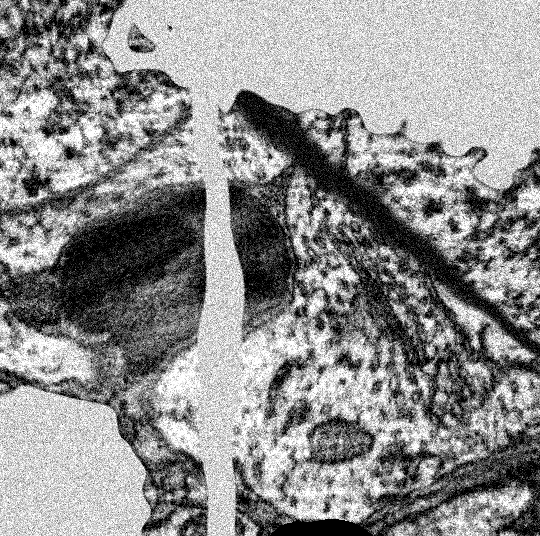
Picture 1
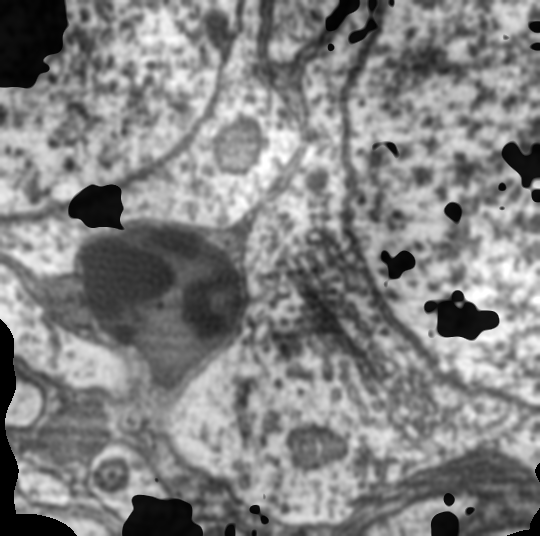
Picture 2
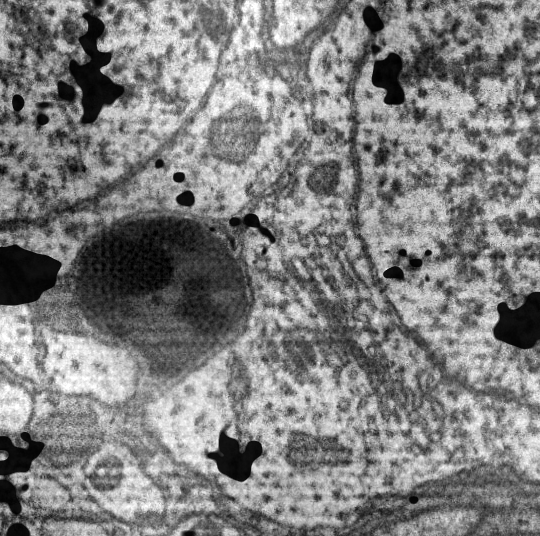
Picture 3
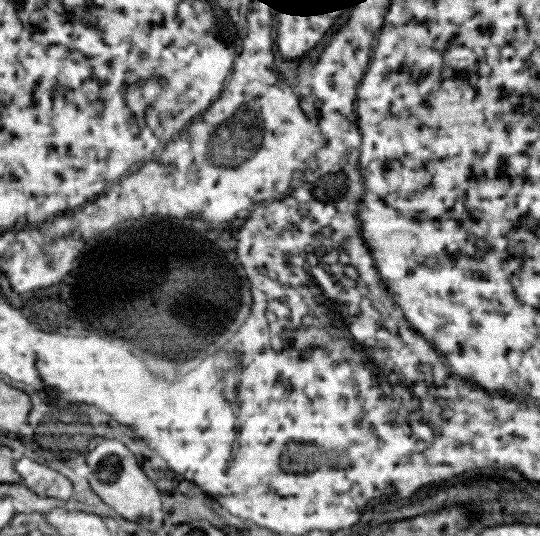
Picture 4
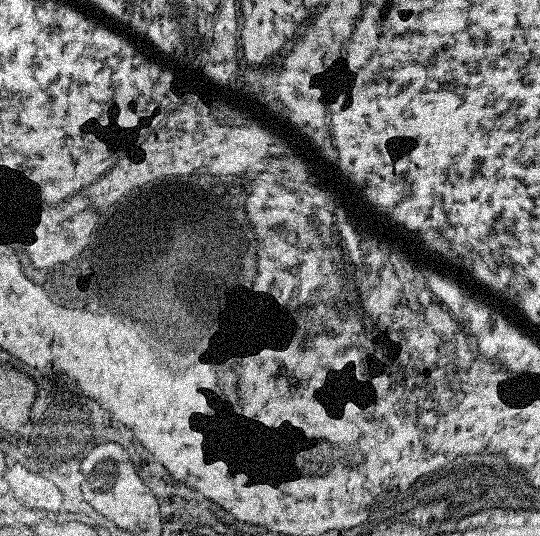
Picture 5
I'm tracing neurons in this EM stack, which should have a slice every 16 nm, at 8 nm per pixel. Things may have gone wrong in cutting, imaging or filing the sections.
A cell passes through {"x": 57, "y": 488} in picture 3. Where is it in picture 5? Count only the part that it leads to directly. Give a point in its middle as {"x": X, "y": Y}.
{"x": 33, "y": 492}

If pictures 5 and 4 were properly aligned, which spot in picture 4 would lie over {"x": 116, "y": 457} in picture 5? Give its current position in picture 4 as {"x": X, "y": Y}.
{"x": 118, "y": 454}

